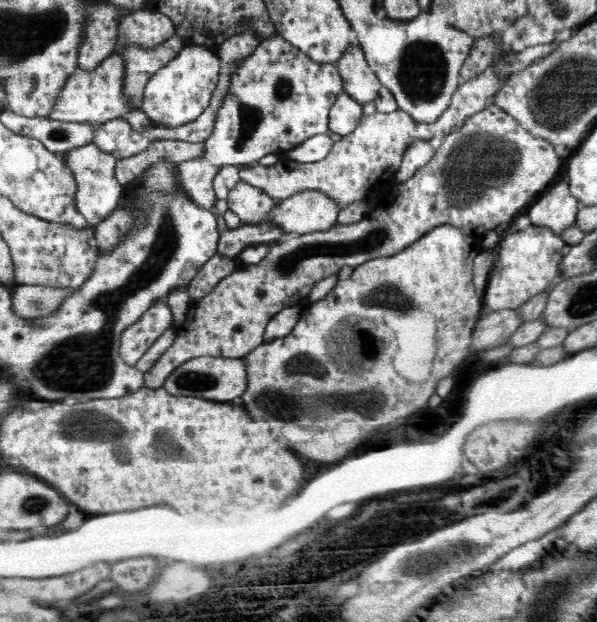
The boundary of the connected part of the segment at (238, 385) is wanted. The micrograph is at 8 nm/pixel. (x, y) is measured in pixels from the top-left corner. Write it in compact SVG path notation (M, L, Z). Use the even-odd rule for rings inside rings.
M196 357L180 365L163 384L164 389L174 396L196 396L208 400L234 400L246 392L246 359L222 357Z

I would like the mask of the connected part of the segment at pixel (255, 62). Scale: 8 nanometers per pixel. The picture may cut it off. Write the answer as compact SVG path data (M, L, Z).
M280 35L264 40L254 52L242 60L234 62L234 74L230 76L230 90L216 114L214 130L204 142L204 156L188 159L177 166L177 186L200 208L212 210L216 199L213 197L213 180L221 166L258 164L268 154L283 154L297 144L317 134L329 132L329 114L336 97L342 93L343 82L337 63L314 62L299 48Z

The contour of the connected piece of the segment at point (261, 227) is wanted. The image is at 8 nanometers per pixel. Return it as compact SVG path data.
M267 220L260 224L243 224L234 230L226 229L220 233L217 253L236 259L247 246L260 243L270 244L272 241L282 240L285 236L284 232Z

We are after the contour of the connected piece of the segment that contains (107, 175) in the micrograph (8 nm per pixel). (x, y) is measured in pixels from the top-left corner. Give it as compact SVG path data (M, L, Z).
M94 143L72 148L65 153L65 165L76 181L74 206L80 214L86 217L88 226L102 222L117 207L122 194L122 185L115 175L117 160L112 155L100 151Z

